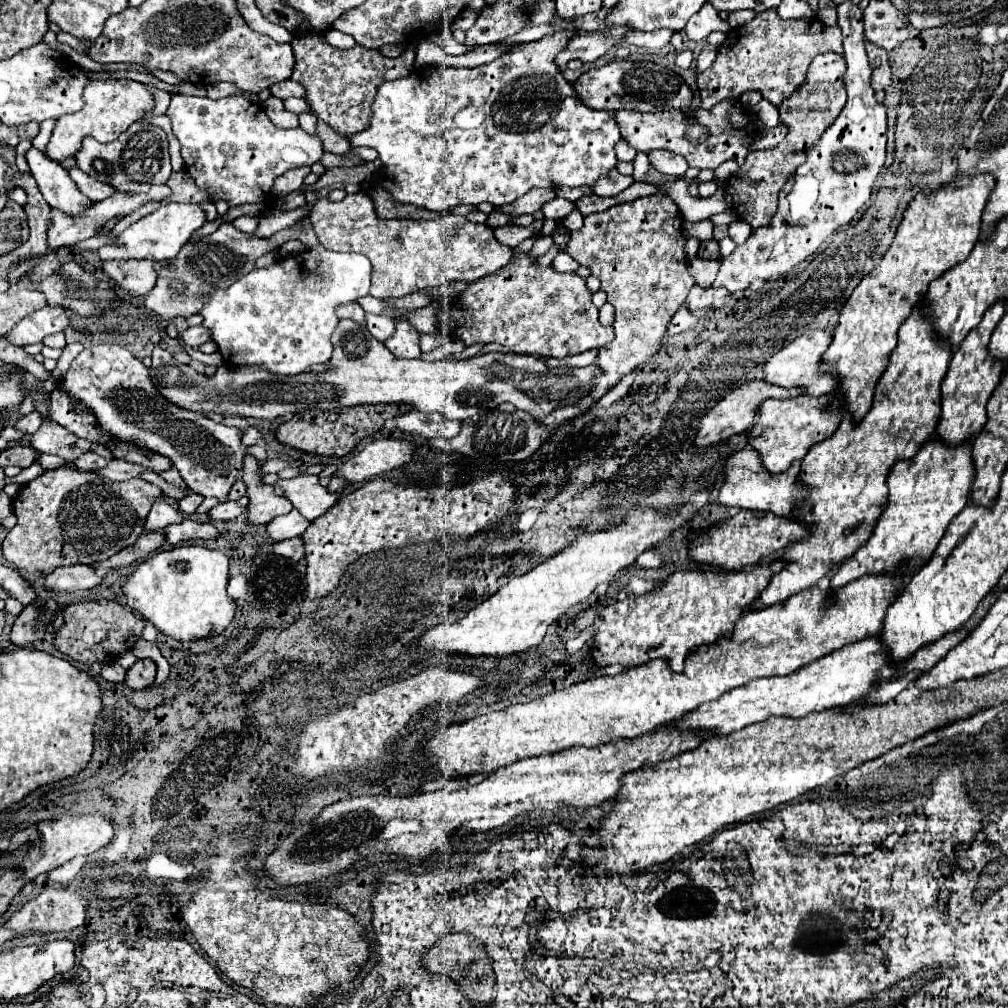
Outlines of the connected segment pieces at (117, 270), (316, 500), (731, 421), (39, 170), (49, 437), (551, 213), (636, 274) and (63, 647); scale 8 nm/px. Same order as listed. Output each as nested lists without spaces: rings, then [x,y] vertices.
[[[128,260],[128,262],[106,262],[102,264],[104,272],[128,294],[146,296],[156,280],[158,272],[152,260]]]
[[[296,476],[290,480],[278,480],[276,486],[284,490],[284,496],[292,502],[292,506],[302,512],[310,522],[322,516],[330,506],[334,506],[338,494],[328,492],[320,486],[318,476]]]
[[[752,380],[740,388],[736,388],[734,392],[730,392],[724,400],[720,400],[700,422],[696,436],[694,436],[694,446],[698,448],[706,448],[706,446],[714,446],[714,444],[724,444],[728,438],[746,432],[746,426],[750,426],[750,422],[754,422],[754,410],[758,410],[758,402],[764,402],[766,398],[794,398],[802,394],[802,390],[794,388],[794,390],[786,390],[784,386],[770,386],[770,382],[766,380]]]
[[[30,148],[26,152],[26,162],[30,166],[30,174],[38,182],[38,188],[40,188],[44,200],[52,208],[72,216],[72,214],[84,212],[92,204],[90,198],[86,198],[76,188],[76,184],[68,176],[68,172],[54,160],[46,158],[40,150]]]
[[[44,420],[42,426],[32,434],[30,446],[38,452],[56,454],[66,462],[74,462],[82,452],[90,450],[90,442],[70,434],[66,428],[52,420]]]
[[[554,198],[550,202],[546,202],[542,206],[542,212],[546,218],[552,218],[552,220],[560,220],[564,216],[568,216],[572,210],[576,208],[576,202],[570,202],[570,200],[564,200],[564,198]]]
[[[664,194],[636,198],[604,212],[584,216],[584,226],[582,230],[572,232],[566,252],[602,282],[600,288],[616,308],[614,340],[598,348],[594,364],[600,368],[600,374],[592,376],[590,392],[572,406],[552,410],[546,418],[538,420],[538,426],[556,430],[570,424],[660,350],[672,316],[684,304],[686,294],[694,286],[694,278],[688,272],[684,242],[686,238],[678,206]]]
[[[90,600],[70,604],[64,610],[64,620],[66,624],[62,626],[62,630],[56,632],[54,646],[68,658],[74,658],[86,666],[90,666],[92,662],[98,664],[114,662],[116,656],[120,656],[120,652],[132,650],[144,628],[144,620],[140,616],[136,616],[132,610],[120,606],[114,600]]]

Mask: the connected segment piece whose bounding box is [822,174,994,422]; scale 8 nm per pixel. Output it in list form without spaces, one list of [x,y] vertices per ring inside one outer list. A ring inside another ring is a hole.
[[[978,174],[978,176],[954,176],[952,182],[940,186],[934,192],[918,192],[914,200],[904,210],[902,222],[898,224],[896,236],[892,246],[882,256],[882,262],[862,278],[862,282],[854,288],[852,296],[844,304],[840,312],[838,328],[834,330],[834,340],[830,348],[824,352],[824,366],[822,370],[828,370],[832,374],[838,374],[840,378],[840,392],[846,396],[846,410],[854,414],[854,422],[858,422],[872,406],[874,388],[878,384],[878,378],[884,374],[886,366],[890,364],[890,354],[896,346],[896,332],[910,316],[914,304],[926,296],[928,284],[944,274],[948,268],[956,266],[958,262],[966,260],[972,252],[974,244],[980,238],[980,224],[982,224],[982,212],[986,208],[988,196],[994,190],[994,176],[990,174]]]

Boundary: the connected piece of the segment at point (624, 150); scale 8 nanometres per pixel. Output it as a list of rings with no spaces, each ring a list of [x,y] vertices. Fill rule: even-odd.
[[[620,138],[618,140],[618,146],[614,148],[616,150],[616,156],[618,156],[618,160],[626,160],[626,162],[632,162],[634,160],[634,156],[636,156],[636,150],[624,140],[624,138]]]

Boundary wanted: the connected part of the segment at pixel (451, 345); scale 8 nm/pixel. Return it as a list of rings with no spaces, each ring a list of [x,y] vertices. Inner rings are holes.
[[[444,340],[436,350],[426,352],[426,354],[422,354],[420,358],[422,358],[422,360],[442,360],[442,358],[448,358],[450,354],[462,352],[464,348],[466,348],[464,342],[458,342],[458,340]]]

